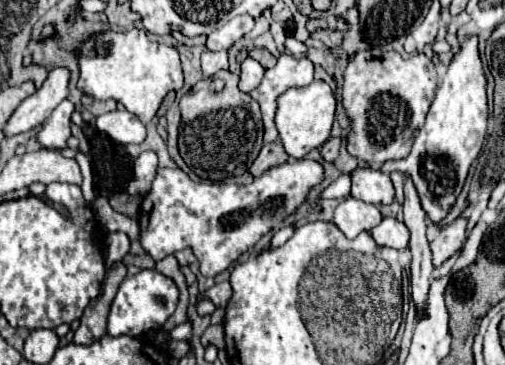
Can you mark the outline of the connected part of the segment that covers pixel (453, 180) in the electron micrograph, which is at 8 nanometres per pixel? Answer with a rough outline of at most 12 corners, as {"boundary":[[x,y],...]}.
{"boundary":[[473,36],[453,54],[425,126],[385,174],[411,176],[437,224],[479,156],[487,78]]}

